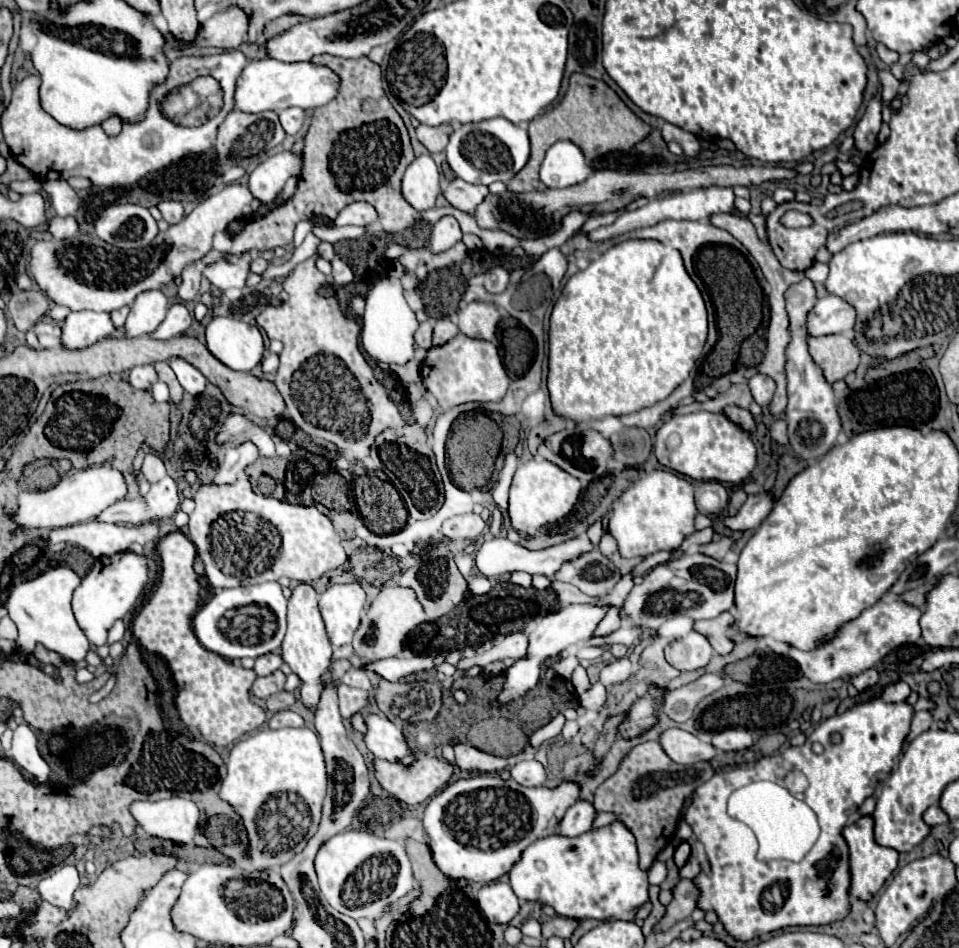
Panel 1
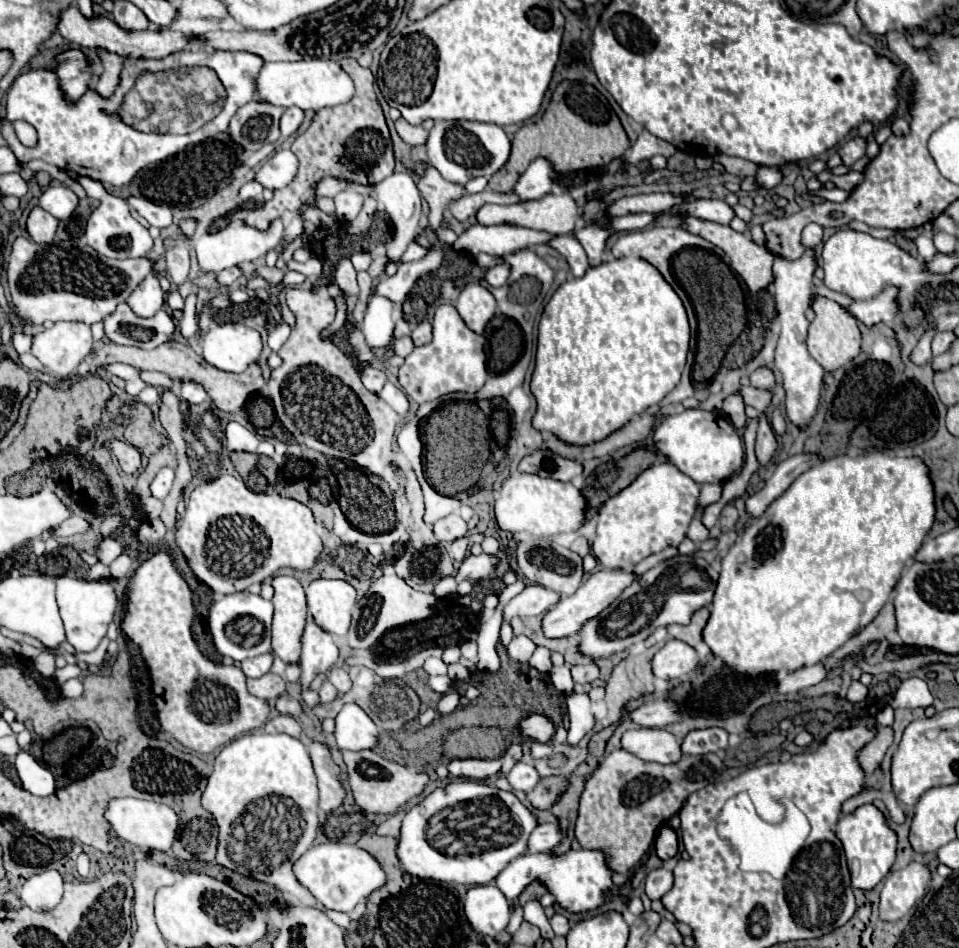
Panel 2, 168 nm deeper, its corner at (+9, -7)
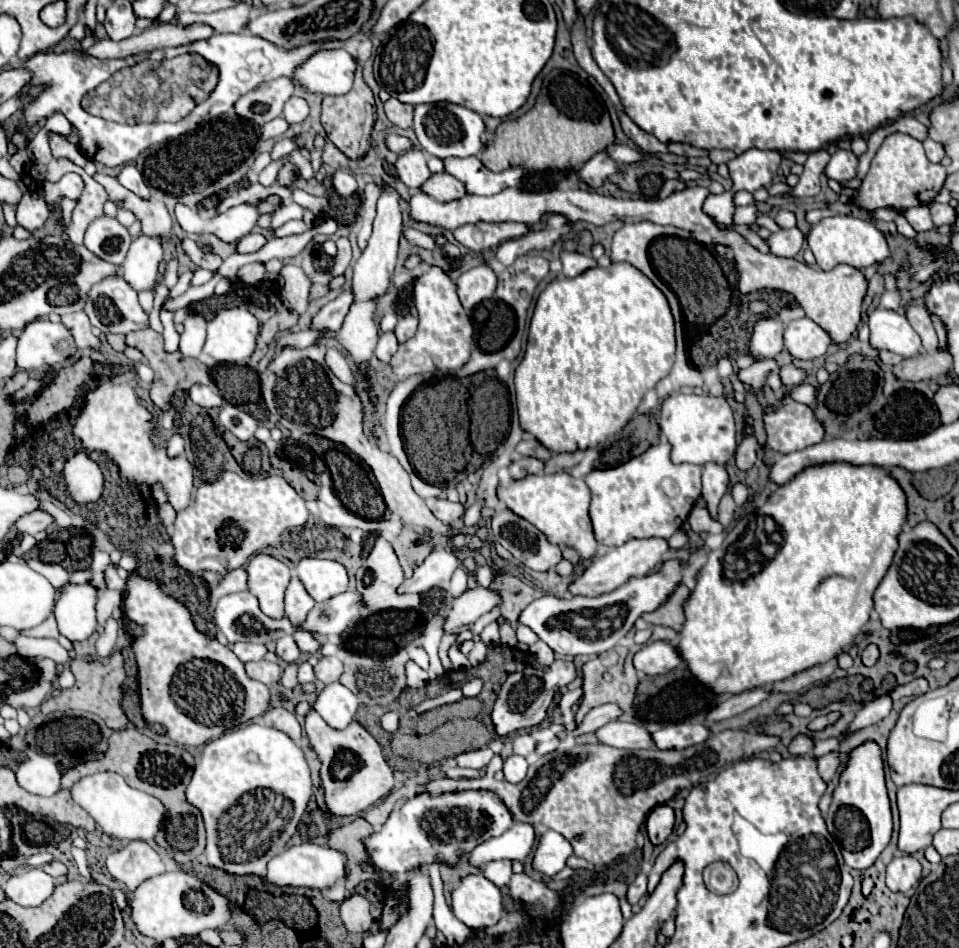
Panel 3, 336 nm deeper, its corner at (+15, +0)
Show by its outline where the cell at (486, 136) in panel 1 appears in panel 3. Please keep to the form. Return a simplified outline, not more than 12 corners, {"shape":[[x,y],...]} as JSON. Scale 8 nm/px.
{"shape":[[456,103],[414,107],[430,155],[468,157],[484,147],[482,117]]}

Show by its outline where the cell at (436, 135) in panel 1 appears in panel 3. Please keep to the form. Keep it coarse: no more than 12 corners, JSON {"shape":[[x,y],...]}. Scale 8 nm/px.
{"shape":[[396,97],[384,103],[388,119],[402,129],[412,127],[412,105]]}

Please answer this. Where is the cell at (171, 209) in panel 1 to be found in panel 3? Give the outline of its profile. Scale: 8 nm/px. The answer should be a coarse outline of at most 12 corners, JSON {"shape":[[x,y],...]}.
{"shape":[[124,165],[118,181],[140,197],[150,197],[136,165]]}

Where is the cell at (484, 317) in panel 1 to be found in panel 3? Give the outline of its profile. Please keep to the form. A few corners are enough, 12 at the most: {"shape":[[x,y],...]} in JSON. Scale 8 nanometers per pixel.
{"shape":[[476,265],[456,281],[466,309],[490,299],[498,285],[496,273]]}

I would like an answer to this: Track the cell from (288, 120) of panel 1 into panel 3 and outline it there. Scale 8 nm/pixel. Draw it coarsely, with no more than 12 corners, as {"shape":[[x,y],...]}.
{"shape":[[290,97],[282,115],[288,123],[302,123],[308,117],[308,103]]}

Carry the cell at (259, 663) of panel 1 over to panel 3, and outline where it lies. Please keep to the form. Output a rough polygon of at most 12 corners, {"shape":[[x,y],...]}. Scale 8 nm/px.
{"shape":[[234,643],[236,657],[246,661],[264,659],[262,643]]}

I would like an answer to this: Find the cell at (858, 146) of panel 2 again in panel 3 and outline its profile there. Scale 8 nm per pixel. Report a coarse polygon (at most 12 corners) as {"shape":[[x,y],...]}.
{"shape":[[836,151],[826,175],[838,183],[856,177],[858,157]]}

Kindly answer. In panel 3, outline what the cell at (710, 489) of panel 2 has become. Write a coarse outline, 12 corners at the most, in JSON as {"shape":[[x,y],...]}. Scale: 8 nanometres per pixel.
{"shape":[[706,463],[702,497],[717,520],[718,503],[728,491],[728,471]]}

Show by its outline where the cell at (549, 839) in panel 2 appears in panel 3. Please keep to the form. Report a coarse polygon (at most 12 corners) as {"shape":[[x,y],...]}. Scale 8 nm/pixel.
{"shape":[[514,823],[468,853],[468,863],[482,869],[490,861],[530,855],[534,827]]}

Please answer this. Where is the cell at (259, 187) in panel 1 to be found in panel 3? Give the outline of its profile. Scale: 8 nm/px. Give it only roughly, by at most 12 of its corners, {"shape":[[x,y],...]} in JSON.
{"shape":[[296,137],[276,141],[272,159],[280,159],[296,149]]}

